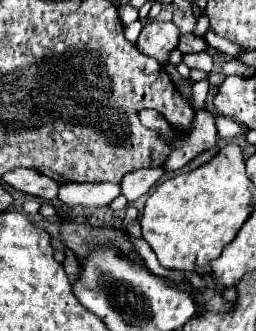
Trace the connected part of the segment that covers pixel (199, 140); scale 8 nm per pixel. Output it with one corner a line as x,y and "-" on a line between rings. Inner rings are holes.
201,109
195,114
191,122
191,130
175,130
167,126
167,120
159,112
141,112
139,114
143,126
155,130
169,146
171,154
163,164
163,170
179,170
189,160
193,160
199,152
209,150
217,144
217,130
215,130
215,114

